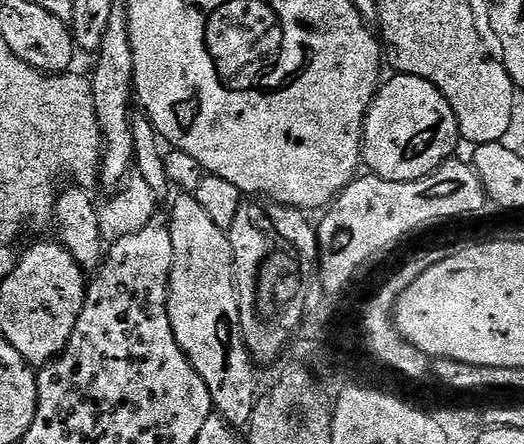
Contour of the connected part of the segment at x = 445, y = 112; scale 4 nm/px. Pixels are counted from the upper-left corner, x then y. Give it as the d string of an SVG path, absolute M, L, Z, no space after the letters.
M399 74L391 78L393 80L385 79L377 88L376 96L364 115L364 139L360 142L362 164L371 175L383 180L414 182L418 178L426 178L457 155L456 147L462 144L459 122L446 98L442 98L440 91L426 82L426 78Z

